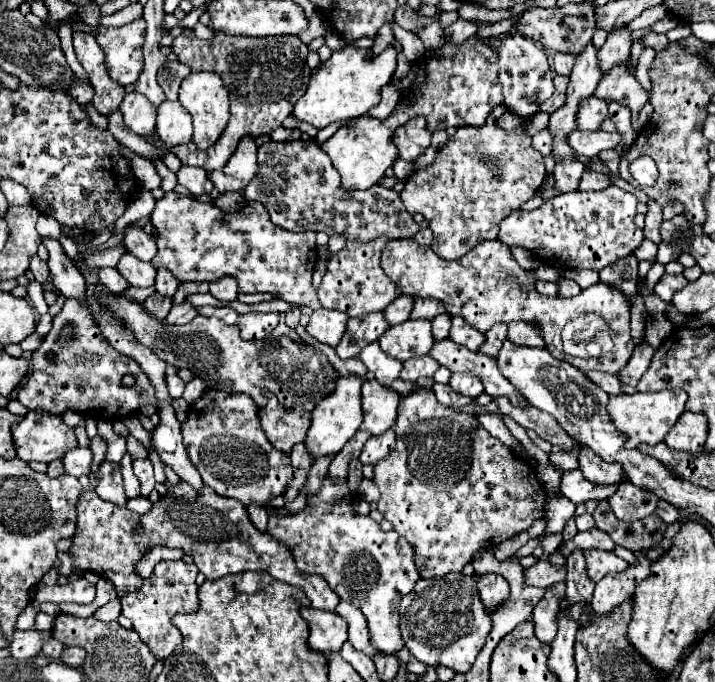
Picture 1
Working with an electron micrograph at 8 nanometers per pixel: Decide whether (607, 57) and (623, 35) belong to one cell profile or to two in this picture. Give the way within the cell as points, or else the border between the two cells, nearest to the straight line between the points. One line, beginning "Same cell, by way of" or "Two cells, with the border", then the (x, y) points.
Same cell, by way of (614, 48)

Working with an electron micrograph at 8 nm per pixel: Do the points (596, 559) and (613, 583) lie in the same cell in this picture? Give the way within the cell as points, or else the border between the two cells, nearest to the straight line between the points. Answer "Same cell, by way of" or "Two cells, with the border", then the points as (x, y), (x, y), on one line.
Two cells, with the border (595, 583), (602, 581), (602, 578), (605, 578), (608, 574), (625, 572), (631, 565)

